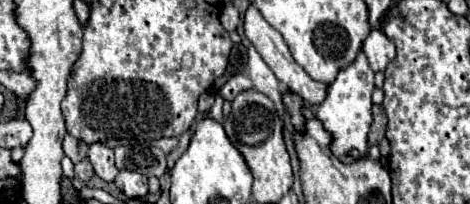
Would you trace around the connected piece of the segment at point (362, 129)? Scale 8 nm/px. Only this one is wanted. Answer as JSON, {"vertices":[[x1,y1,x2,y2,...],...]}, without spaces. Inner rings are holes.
{"vertices":[[361,51,357,55,357,59,343,71,339,71,337,79,329,85,327,97,321,105,311,105,311,109,315,111,317,119,323,121,325,129,333,135,333,143,331,143,331,151,343,161,343,163,351,163,353,159,349,157,351,149,359,149,361,155,367,155,367,133,371,127,371,93,373,93,375,85,373,85,373,71,365,59,365,53]]}

